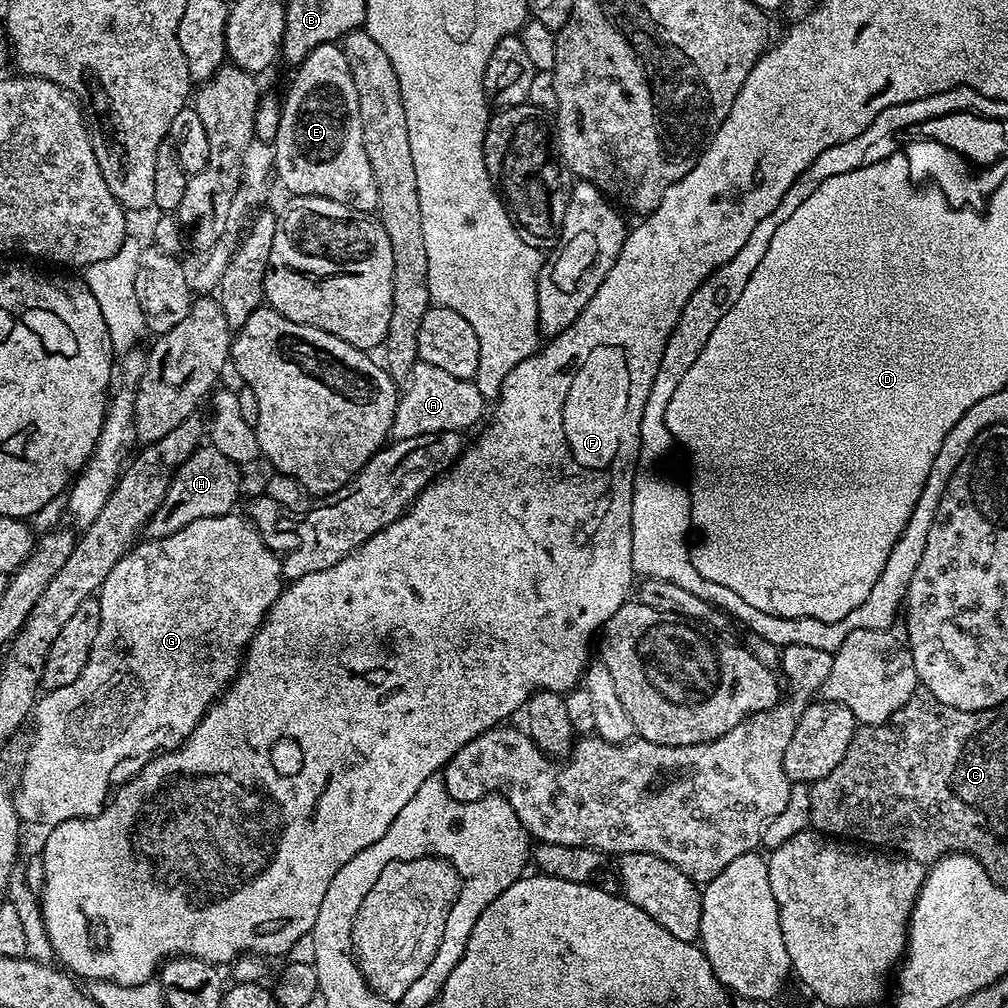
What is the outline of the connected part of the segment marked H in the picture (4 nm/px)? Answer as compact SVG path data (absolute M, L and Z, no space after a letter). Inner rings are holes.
M201 446L187 462L176 469L162 502L148 519L146 532L153 540L161 540L202 518L229 515L240 496L241 469L226 454L218 454L211 446Z

